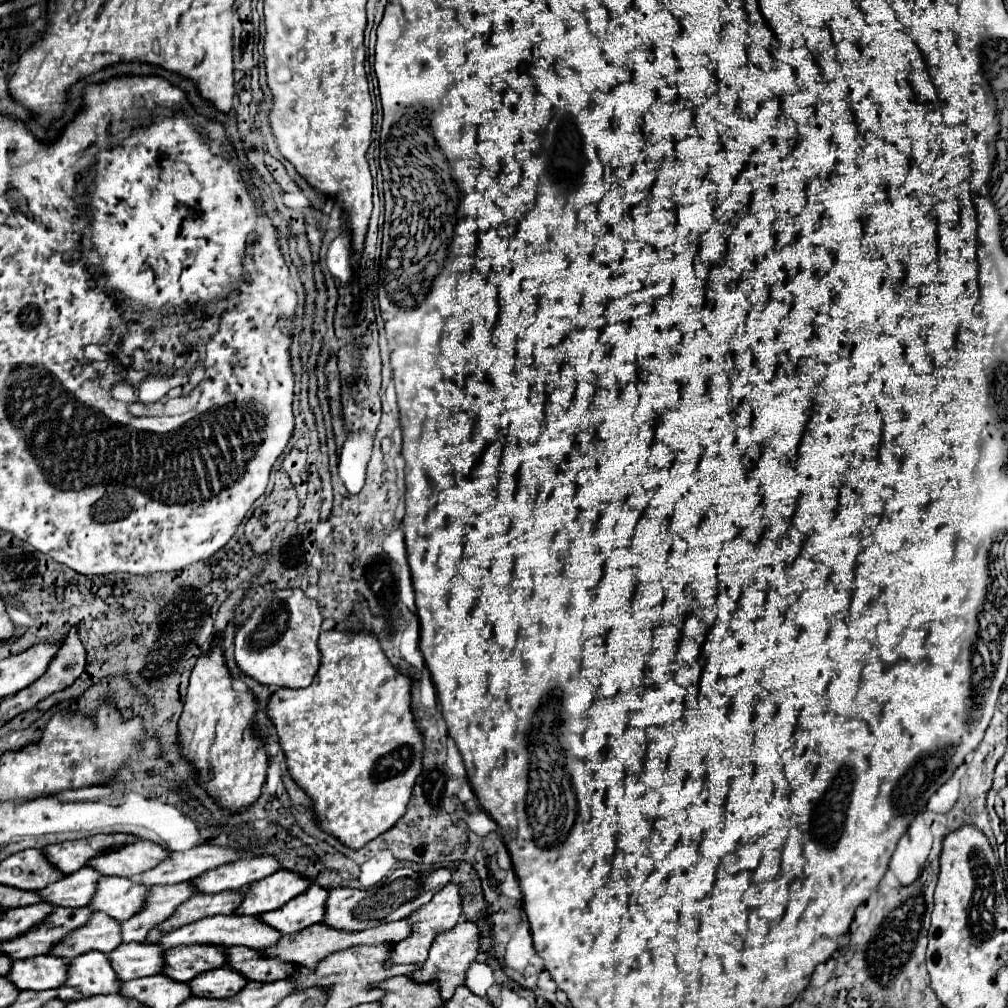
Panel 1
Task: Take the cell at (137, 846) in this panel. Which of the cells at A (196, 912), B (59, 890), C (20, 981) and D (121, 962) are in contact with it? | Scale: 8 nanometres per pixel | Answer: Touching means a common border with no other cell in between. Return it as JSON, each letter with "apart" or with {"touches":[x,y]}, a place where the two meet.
{"A":"apart","B":{"touches":[95,869]},"C":"apart","D":"apart"}

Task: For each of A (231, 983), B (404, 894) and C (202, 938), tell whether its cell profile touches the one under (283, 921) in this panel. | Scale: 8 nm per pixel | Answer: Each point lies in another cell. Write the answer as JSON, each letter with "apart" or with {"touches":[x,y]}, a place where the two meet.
{"A":"apart","B":{"touches":[324,907]},"C":{"touches":[268,925]}}

